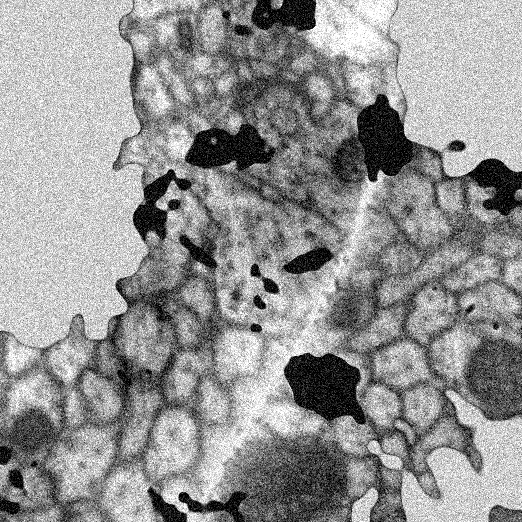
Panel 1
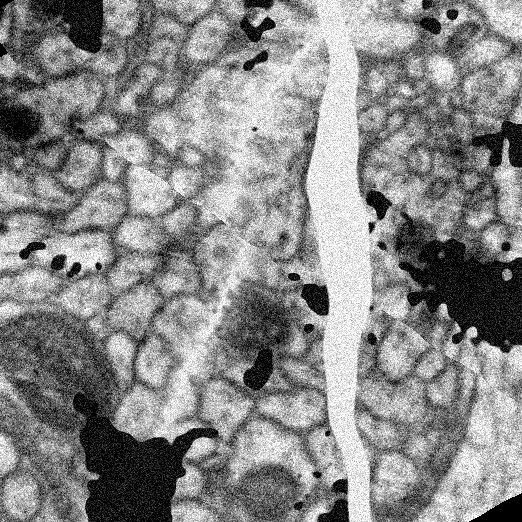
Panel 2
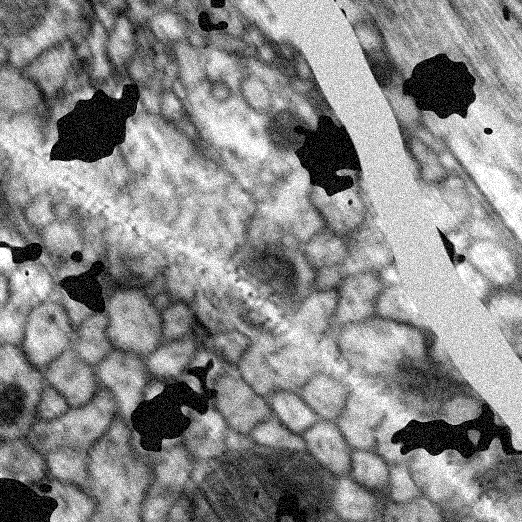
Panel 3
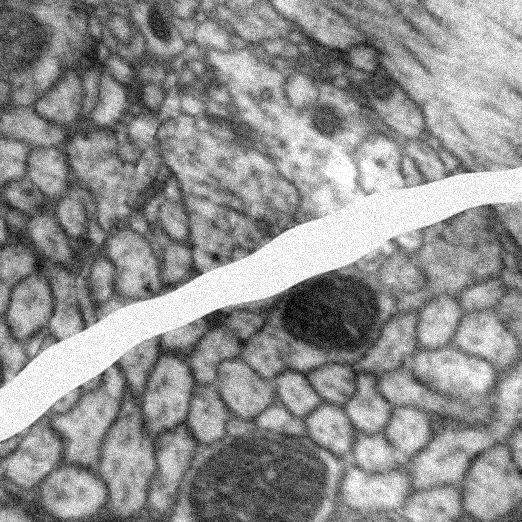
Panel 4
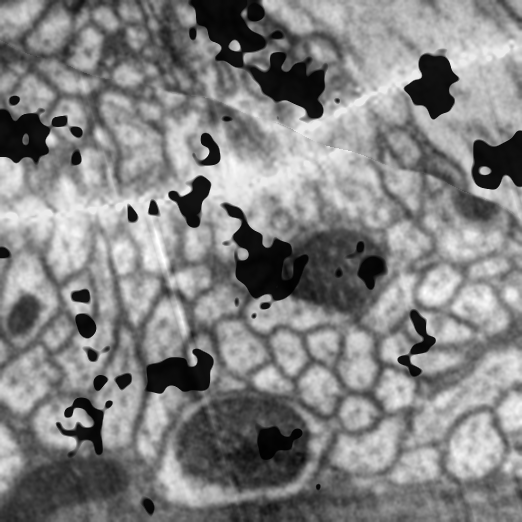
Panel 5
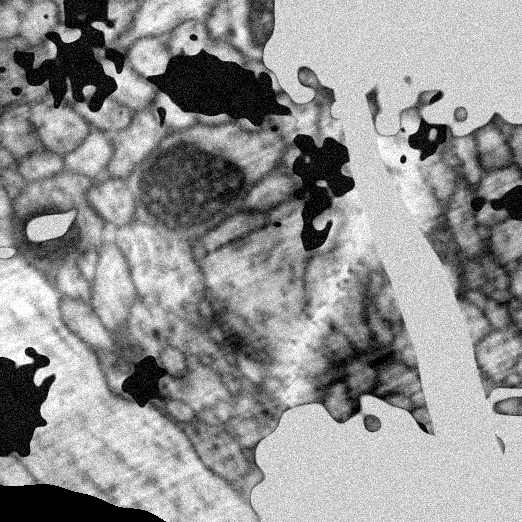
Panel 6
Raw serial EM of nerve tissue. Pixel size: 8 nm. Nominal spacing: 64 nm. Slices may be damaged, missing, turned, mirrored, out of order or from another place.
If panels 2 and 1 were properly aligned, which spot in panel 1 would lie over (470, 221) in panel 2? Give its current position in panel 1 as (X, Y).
(364, 99)

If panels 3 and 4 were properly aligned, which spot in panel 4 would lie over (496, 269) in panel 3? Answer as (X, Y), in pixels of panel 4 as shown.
(521, 321)

